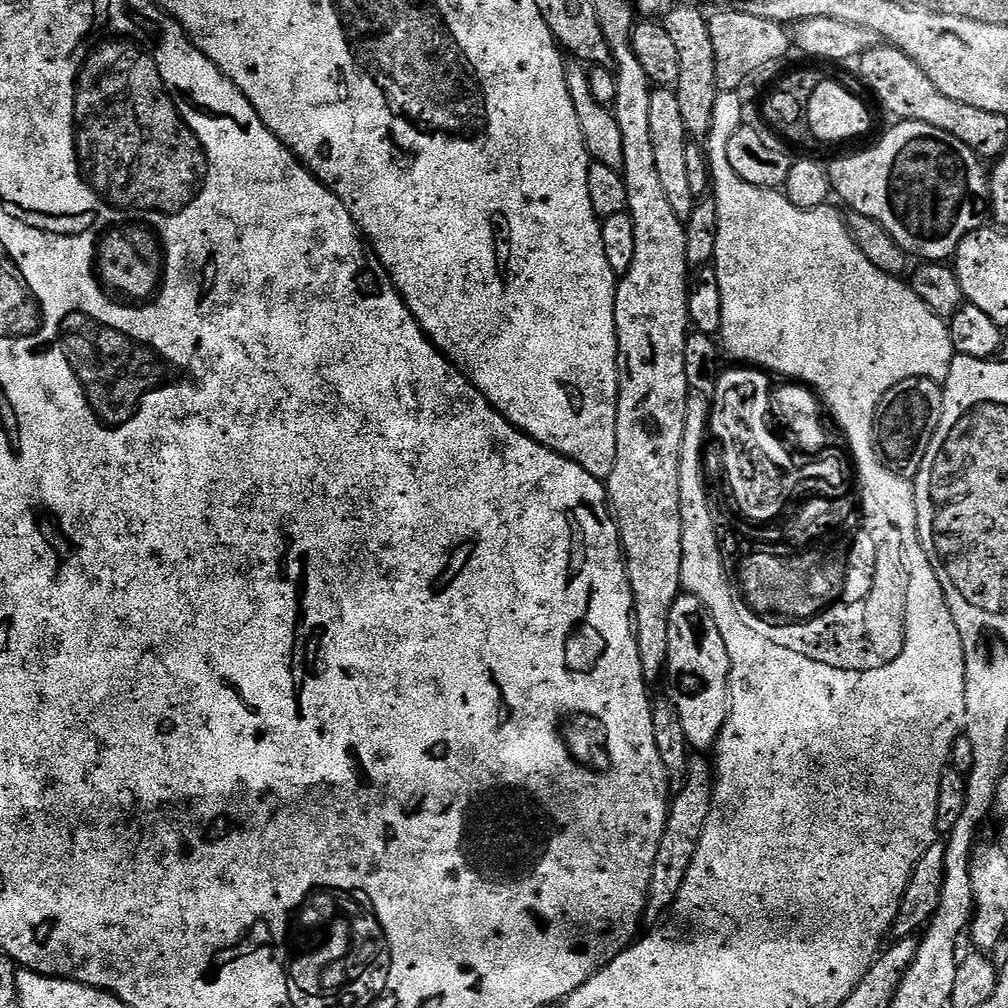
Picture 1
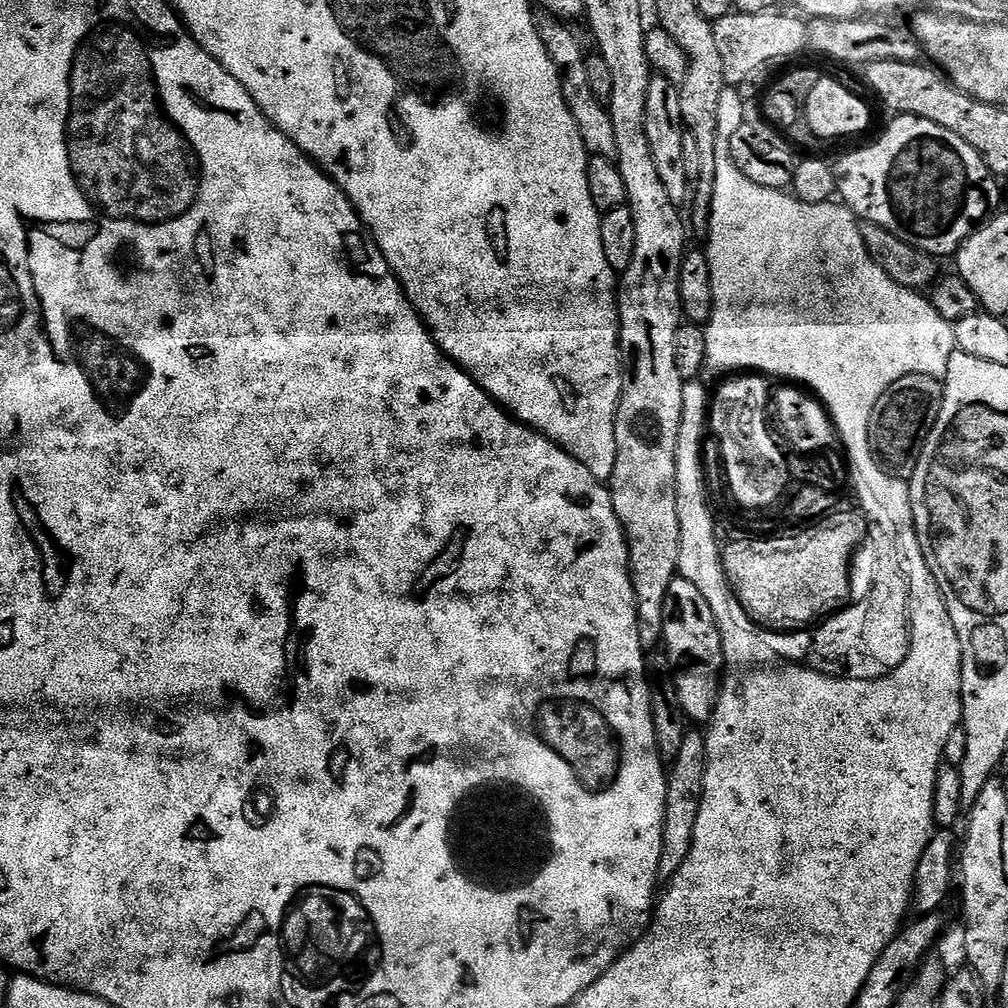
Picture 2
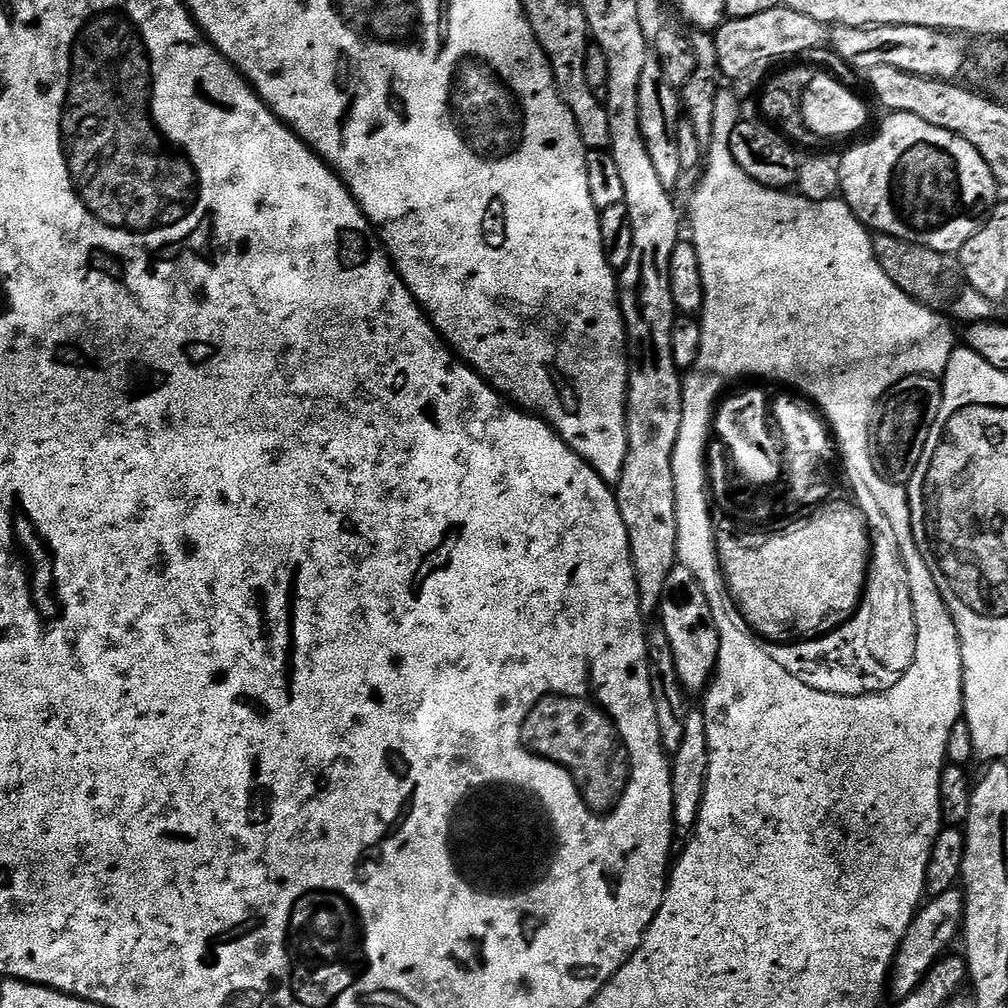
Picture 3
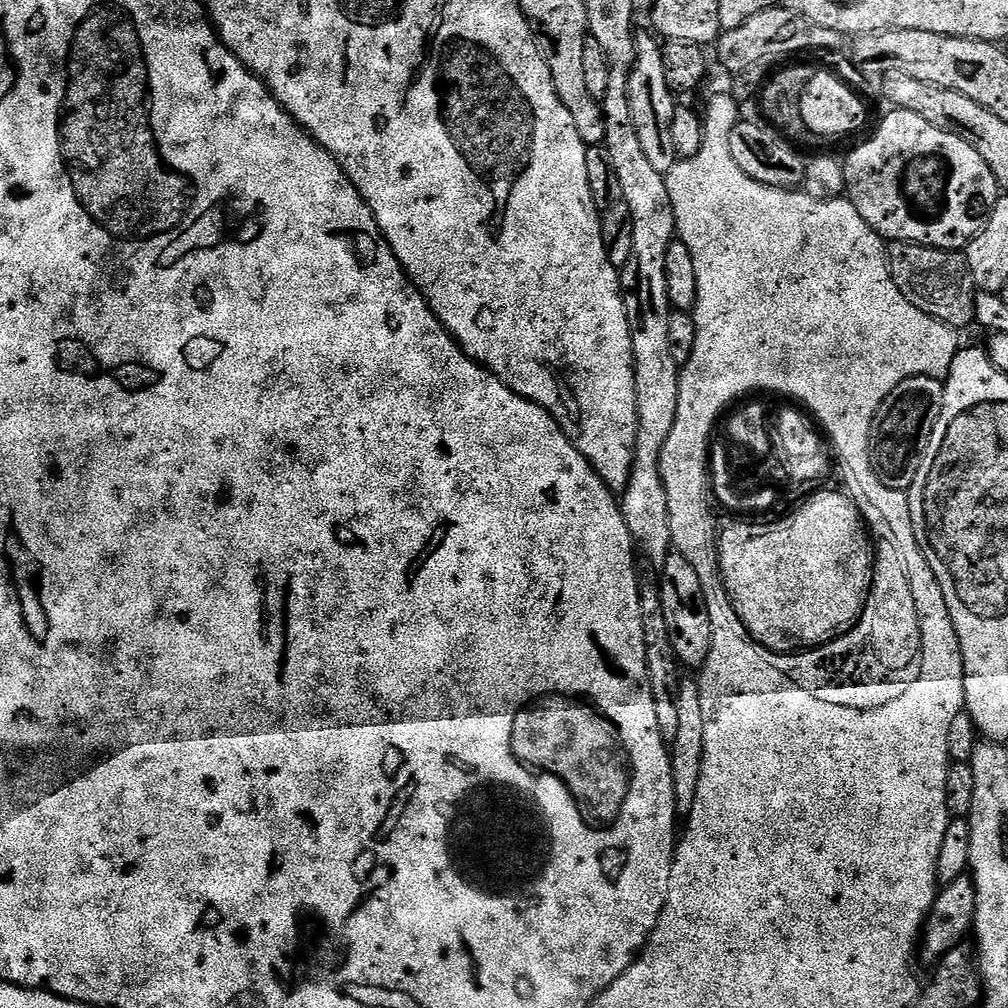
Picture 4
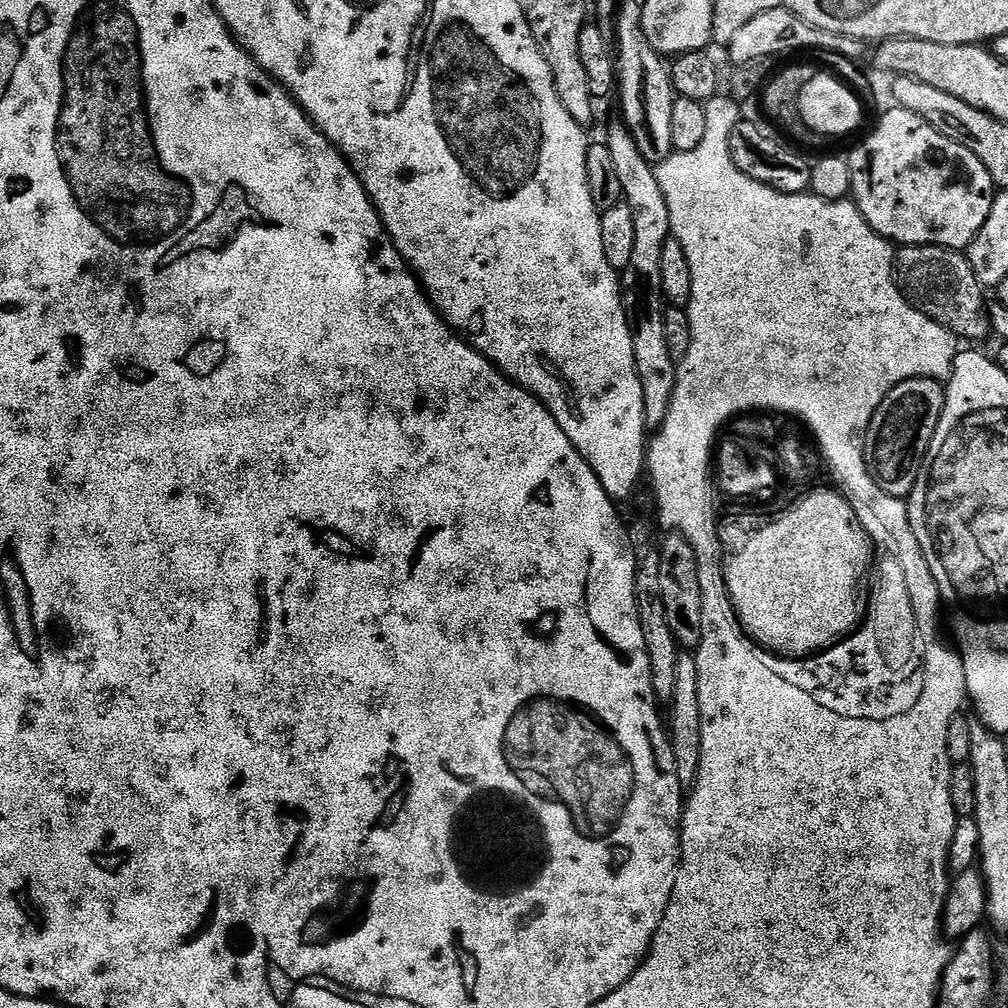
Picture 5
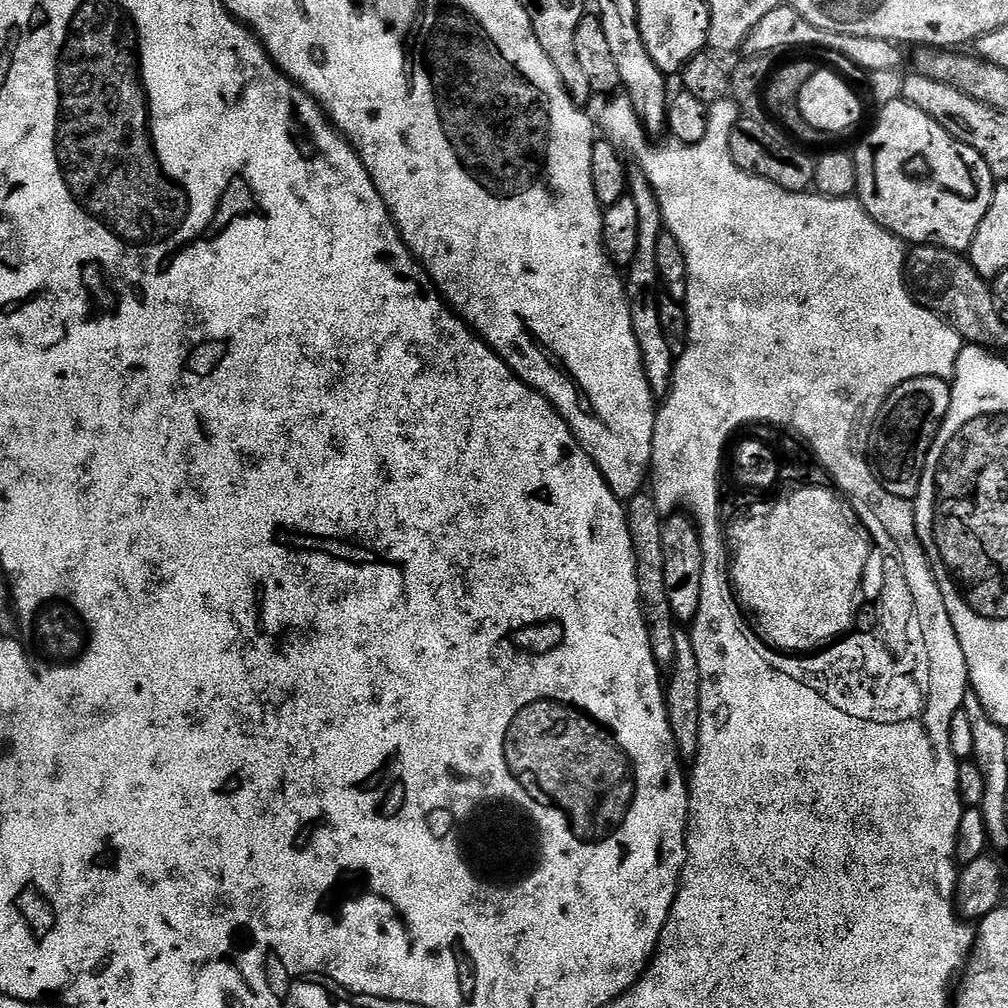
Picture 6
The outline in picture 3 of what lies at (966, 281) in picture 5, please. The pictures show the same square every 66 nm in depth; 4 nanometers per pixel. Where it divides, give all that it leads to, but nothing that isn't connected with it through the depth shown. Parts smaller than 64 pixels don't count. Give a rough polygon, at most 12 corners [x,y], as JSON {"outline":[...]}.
{"outline":[[873,235],[878,266],[919,304],[944,310],[962,287],[953,253]]}

